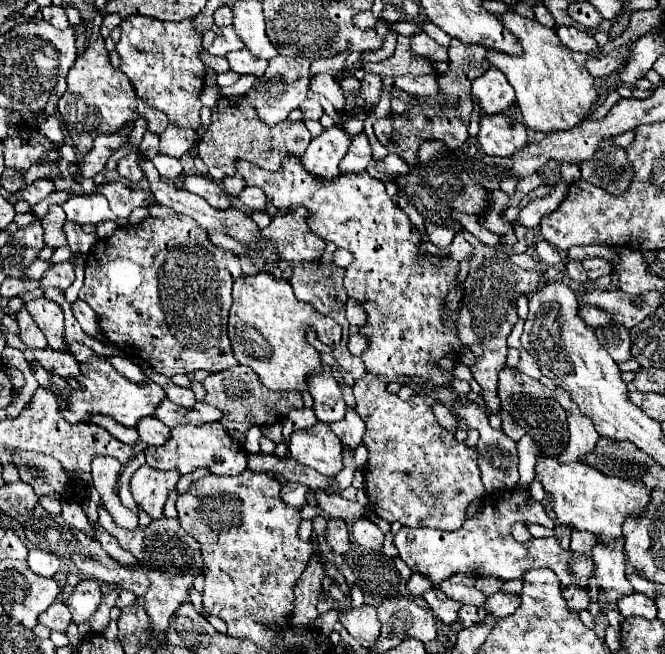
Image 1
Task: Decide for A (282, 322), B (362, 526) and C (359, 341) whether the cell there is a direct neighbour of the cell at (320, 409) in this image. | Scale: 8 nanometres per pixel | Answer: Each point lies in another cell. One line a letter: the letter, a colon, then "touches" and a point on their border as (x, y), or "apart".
A: touches (310, 375)
B: apart
C: apart

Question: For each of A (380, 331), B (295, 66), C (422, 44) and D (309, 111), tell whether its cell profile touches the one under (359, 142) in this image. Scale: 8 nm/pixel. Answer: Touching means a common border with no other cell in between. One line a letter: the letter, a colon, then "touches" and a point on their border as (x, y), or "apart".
A: touches (351, 172)
B: apart
C: apart
D: apart

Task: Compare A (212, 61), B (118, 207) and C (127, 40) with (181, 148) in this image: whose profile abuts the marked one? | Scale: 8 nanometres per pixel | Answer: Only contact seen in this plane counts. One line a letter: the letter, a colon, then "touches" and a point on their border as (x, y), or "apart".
A: apart
B: apart
C: touches (182, 126)

